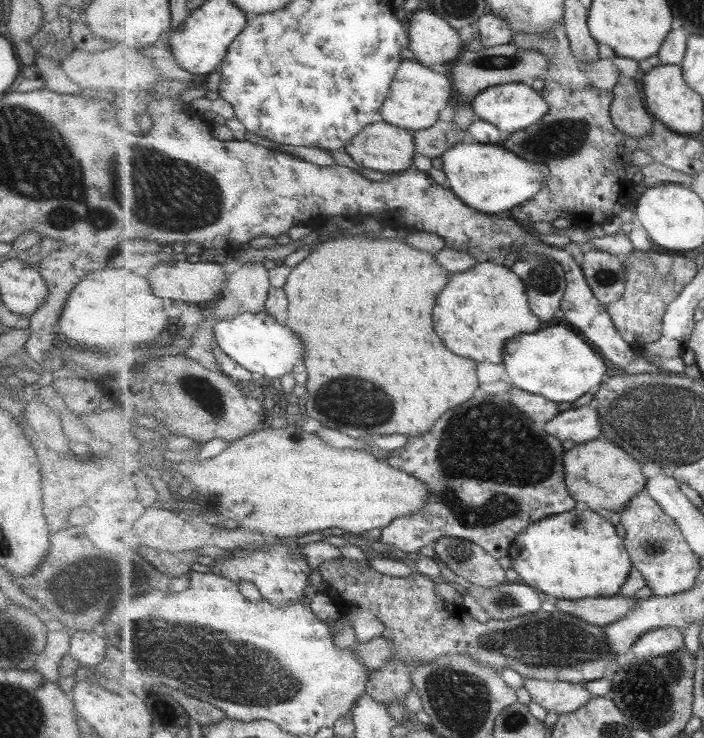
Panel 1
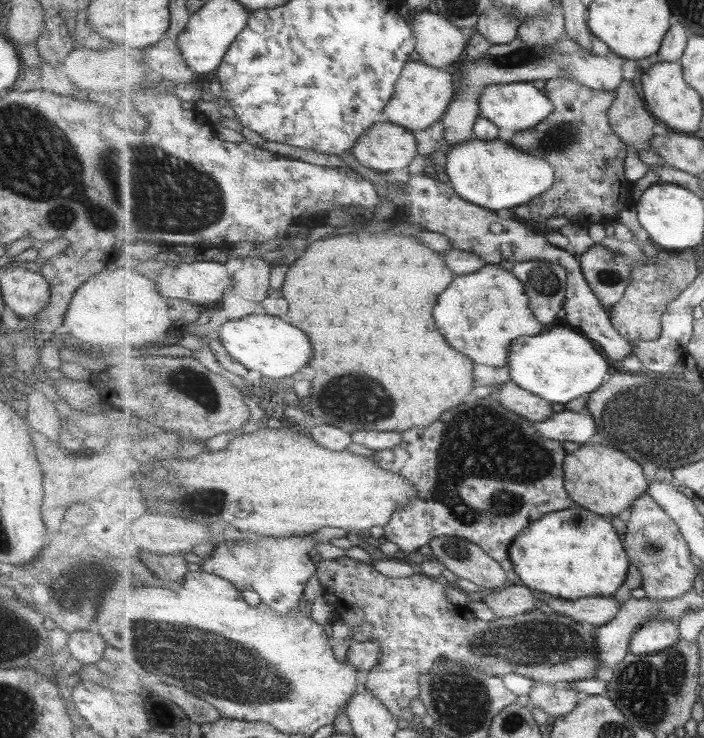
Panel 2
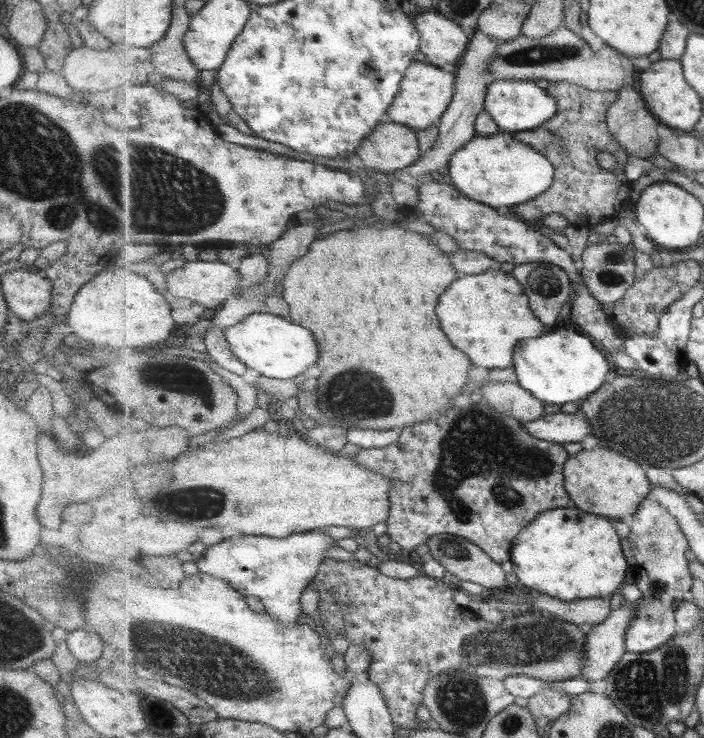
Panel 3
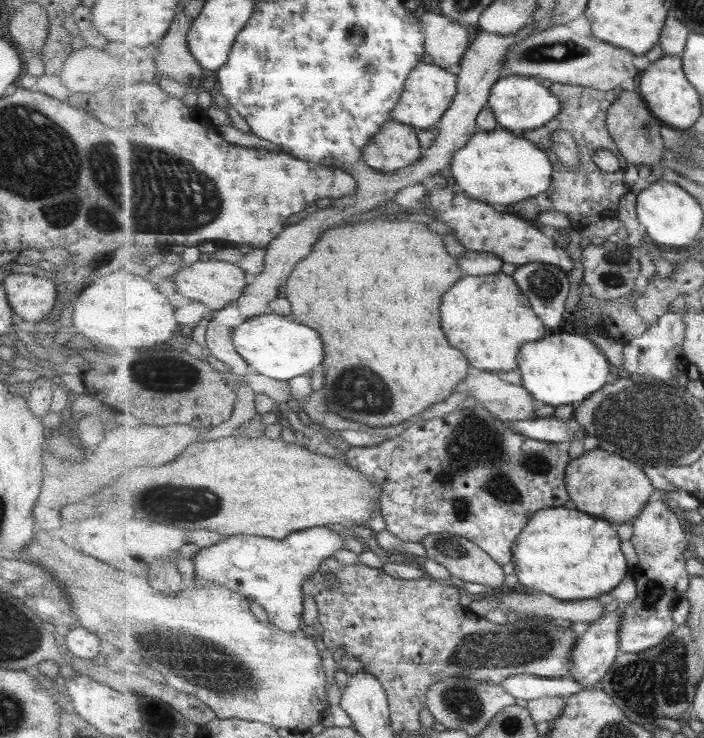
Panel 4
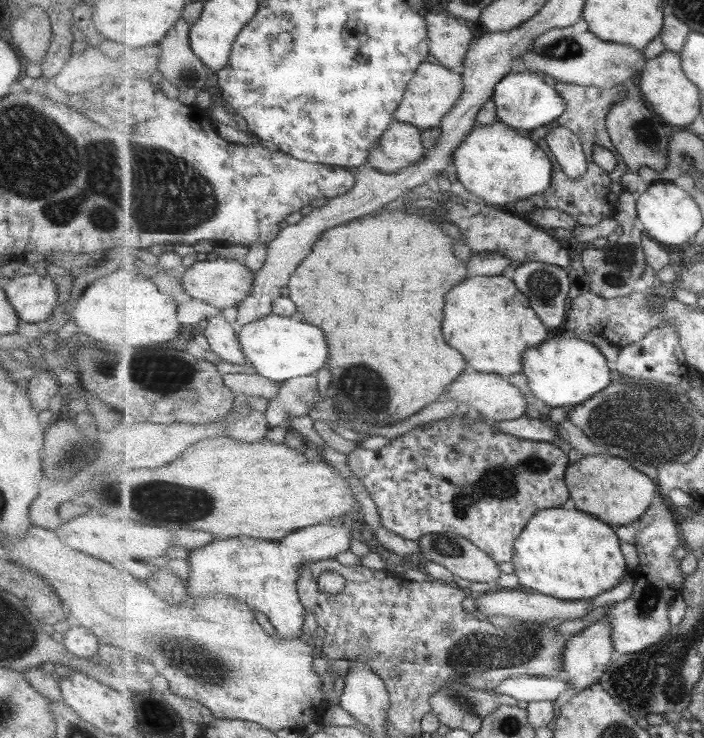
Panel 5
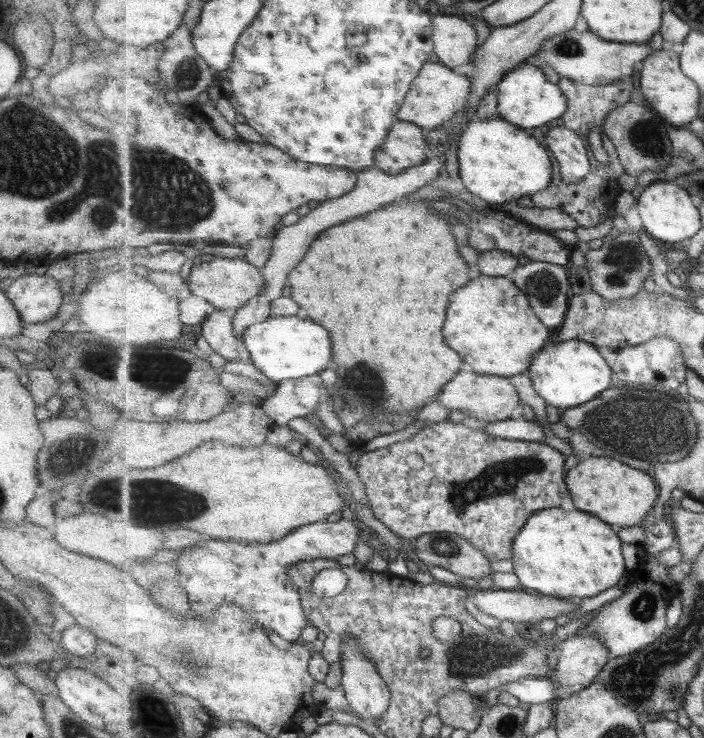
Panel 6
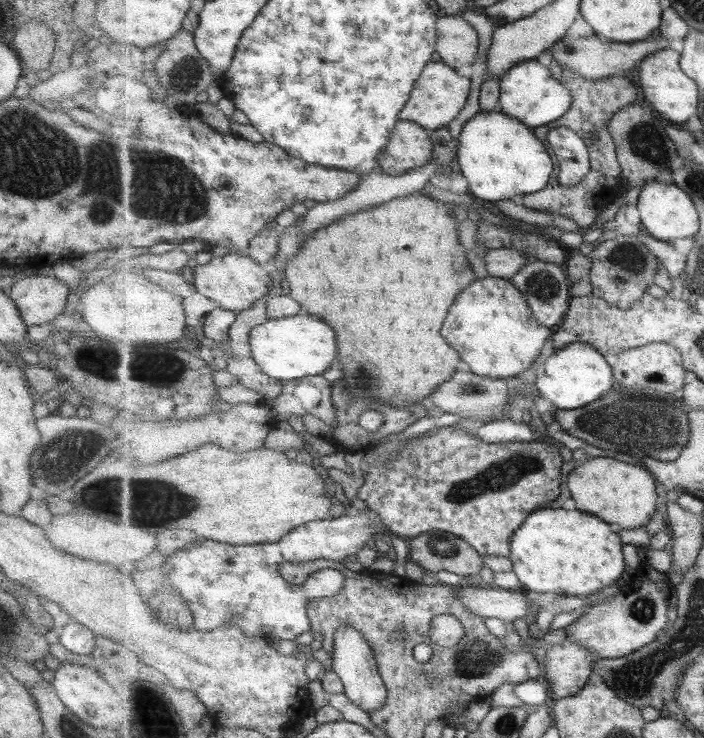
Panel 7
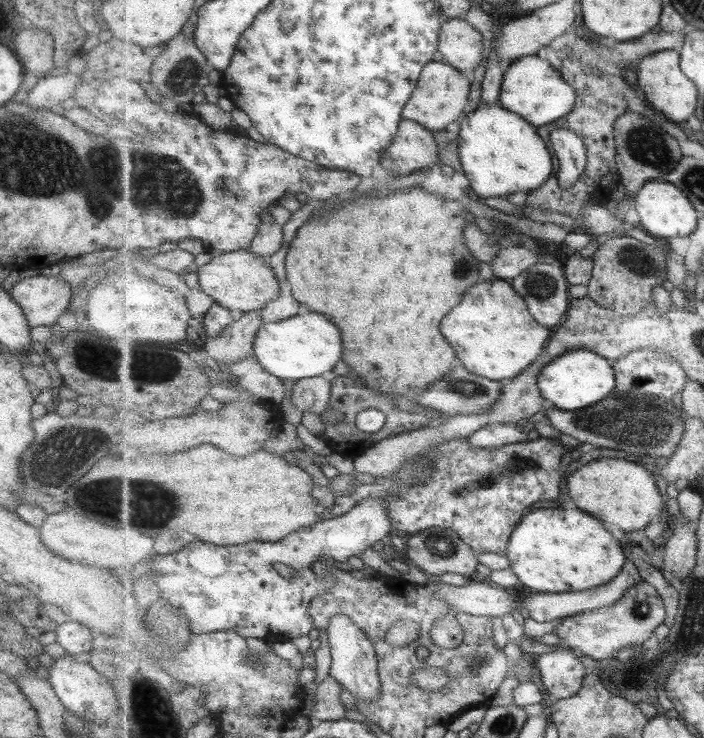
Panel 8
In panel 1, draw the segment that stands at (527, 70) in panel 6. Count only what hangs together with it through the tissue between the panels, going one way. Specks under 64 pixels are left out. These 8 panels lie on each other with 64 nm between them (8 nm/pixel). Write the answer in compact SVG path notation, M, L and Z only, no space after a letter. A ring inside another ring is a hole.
M512 83L486 88L473 98L473 110L477 118L487 120L500 128L501 140L499 142L503 143L514 132L525 131L526 128L539 123L545 115L549 114L551 106L545 100L542 91L534 90L524 83Z

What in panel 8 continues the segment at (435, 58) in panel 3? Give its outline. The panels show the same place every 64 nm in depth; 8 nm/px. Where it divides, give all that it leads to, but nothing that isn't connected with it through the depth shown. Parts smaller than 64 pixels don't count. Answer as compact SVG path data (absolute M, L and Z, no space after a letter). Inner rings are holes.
M449 19L440 33L440 53L457 71L477 68L483 60L483 36L463 19Z

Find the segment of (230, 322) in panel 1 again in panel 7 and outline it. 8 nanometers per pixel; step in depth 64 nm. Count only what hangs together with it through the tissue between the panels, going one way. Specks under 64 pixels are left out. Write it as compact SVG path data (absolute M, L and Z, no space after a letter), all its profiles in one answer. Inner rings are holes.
M290 316L271 319L253 327L249 337L251 356L263 372L282 382L319 376L337 362L337 336L317 316Z

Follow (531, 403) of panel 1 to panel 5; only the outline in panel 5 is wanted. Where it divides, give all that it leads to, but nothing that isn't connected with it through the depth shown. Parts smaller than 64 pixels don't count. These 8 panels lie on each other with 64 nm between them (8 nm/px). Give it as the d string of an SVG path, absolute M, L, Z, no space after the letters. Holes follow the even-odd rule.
M475 370L474 373L463 373L451 386L444 398L459 403L466 403L470 410L476 410L489 421L517 420L525 416L527 412L527 398L521 393L521 390L513 384L509 384L507 377L482 373Z

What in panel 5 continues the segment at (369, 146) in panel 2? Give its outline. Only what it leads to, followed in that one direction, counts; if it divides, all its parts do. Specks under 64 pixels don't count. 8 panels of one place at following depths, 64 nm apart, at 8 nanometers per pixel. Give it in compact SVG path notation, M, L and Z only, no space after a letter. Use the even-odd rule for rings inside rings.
M393 122L379 142L379 148L387 160L377 162L373 166L393 174L401 171L401 168L417 164L429 152L424 146L421 133L422 130L412 124Z

